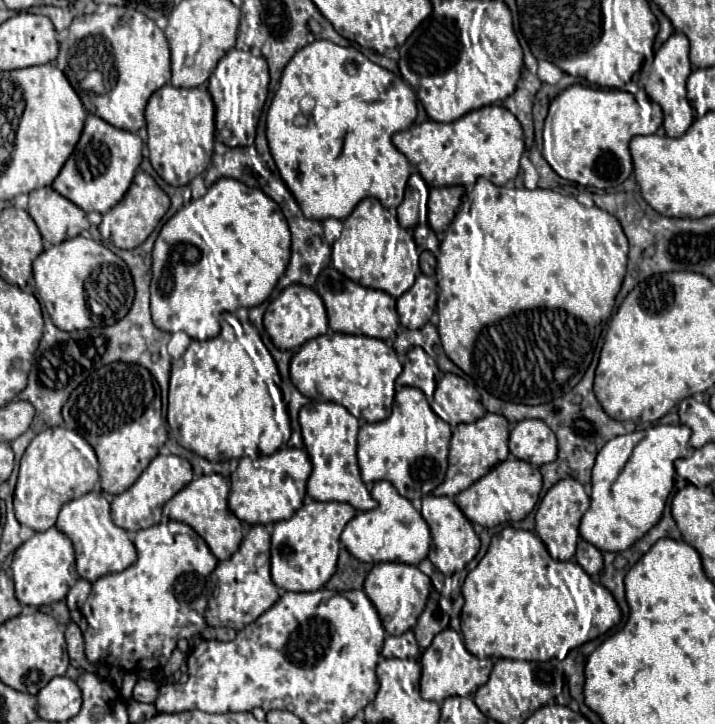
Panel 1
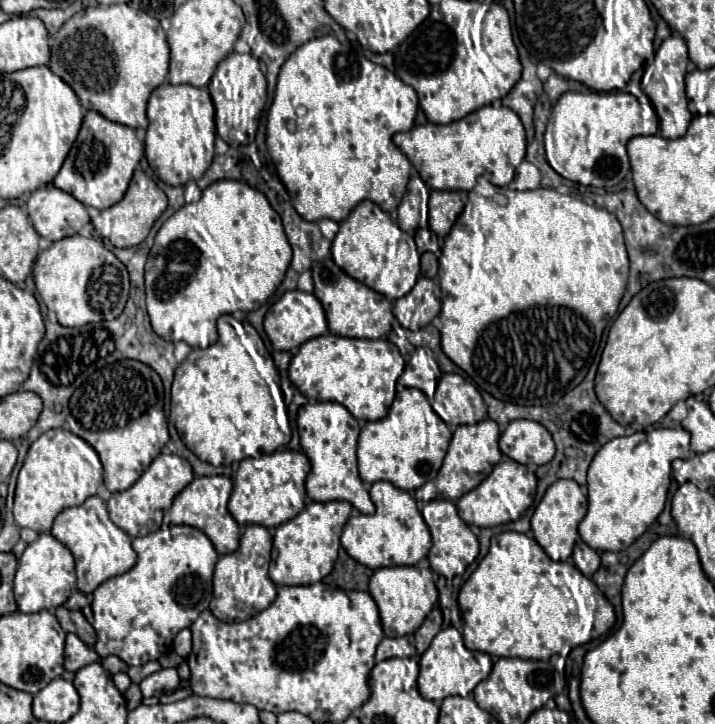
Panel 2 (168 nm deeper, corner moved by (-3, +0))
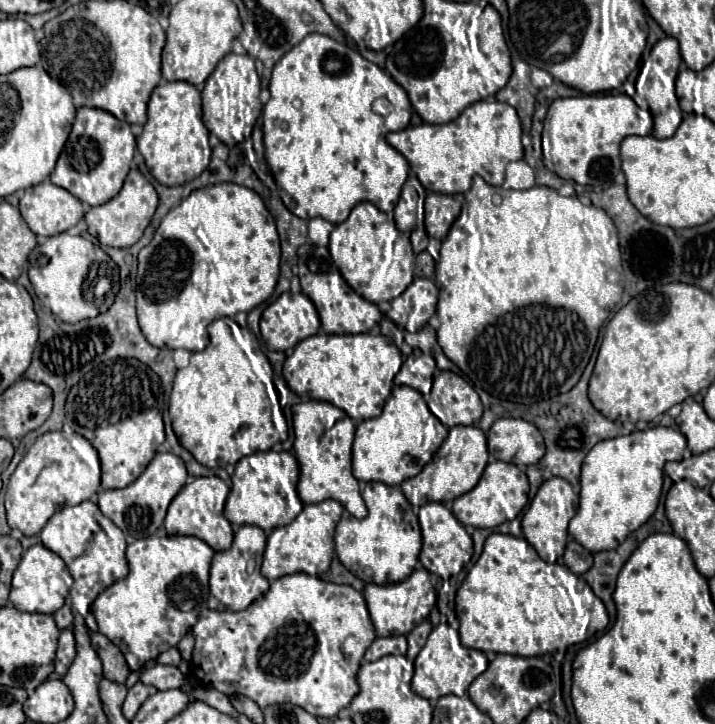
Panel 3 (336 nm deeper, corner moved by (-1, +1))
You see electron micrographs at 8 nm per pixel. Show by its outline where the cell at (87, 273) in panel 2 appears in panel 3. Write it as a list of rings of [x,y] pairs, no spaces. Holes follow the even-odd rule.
[[[58,233],[46,239],[46,243],[38,245],[30,257],[28,277],[34,287],[34,293],[38,295],[40,303],[48,307],[58,319],[64,323],[76,323],[82,319],[94,318],[98,313],[106,313],[116,299],[116,293],[120,289],[120,277],[118,277],[118,265],[92,241],[70,235],[70,233]],[[106,279],[108,291],[102,295],[96,295],[96,285]]]

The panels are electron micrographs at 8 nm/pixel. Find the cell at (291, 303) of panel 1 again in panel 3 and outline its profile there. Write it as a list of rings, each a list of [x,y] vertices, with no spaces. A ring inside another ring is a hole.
[[[282,293],[260,319],[262,339],[270,351],[288,351],[302,339],[316,335],[320,327],[316,307],[304,293]]]

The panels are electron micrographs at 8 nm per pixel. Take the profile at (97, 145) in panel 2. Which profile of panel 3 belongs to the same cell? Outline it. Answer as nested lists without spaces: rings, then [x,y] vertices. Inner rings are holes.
[[[80,107],[68,143],[60,153],[60,159],[50,179],[54,185],[70,191],[84,203],[102,205],[116,197],[116,193],[122,189],[122,183],[130,171],[134,151],[136,139],[126,121],[120,121],[110,113],[104,113],[102,109]]]

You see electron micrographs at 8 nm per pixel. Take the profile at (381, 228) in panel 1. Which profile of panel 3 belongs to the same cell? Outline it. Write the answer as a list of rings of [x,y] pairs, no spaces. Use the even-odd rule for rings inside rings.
[[[358,203],[350,217],[334,227],[328,249],[348,285],[372,303],[392,301],[414,280],[415,254],[409,234],[398,231],[394,221],[372,203]]]

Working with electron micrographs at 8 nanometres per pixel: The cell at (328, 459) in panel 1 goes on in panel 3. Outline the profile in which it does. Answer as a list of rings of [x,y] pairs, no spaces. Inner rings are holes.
[[[304,401],[292,407],[294,415],[294,453],[300,465],[298,495],[304,503],[316,503],[326,499],[340,501],[346,511],[358,519],[368,515],[366,503],[360,495],[360,485],[352,475],[352,419],[326,401]]]

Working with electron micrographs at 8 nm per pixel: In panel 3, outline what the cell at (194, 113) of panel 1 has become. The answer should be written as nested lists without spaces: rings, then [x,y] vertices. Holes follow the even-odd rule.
[[[164,81],[152,91],[148,121],[138,137],[138,151],[144,155],[146,167],[156,181],[168,187],[192,181],[208,167],[212,149],[208,145],[208,129],[202,121],[202,95],[194,85],[186,81]]]

